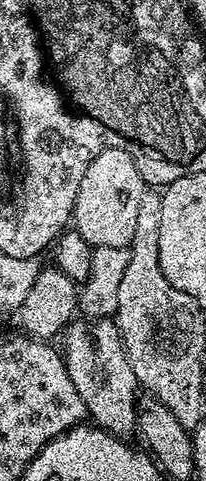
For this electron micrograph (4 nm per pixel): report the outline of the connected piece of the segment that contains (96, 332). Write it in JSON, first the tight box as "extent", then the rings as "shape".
{"extent":[62,318,138,437],"shape":[[[84,318],[73,319],[62,333],[63,340],[64,365],[70,374],[70,382],[74,382],[78,394],[82,394],[91,423],[113,435],[131,437],[136,432],[138,385],[115,319],[96,318],[91,323]]]}

